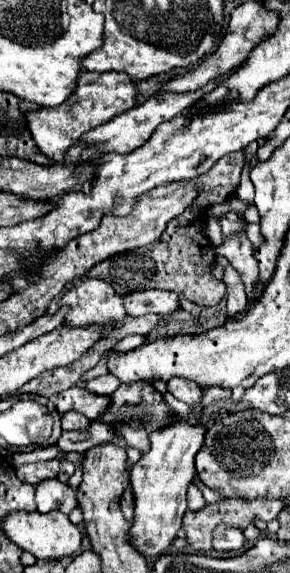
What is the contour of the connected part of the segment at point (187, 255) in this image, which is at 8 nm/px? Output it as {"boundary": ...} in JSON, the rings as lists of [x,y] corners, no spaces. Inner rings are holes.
{"boundary":[[[205,187],[199,191],[197,199],[189,209],[169,221],[167,231],[159,237],[159,241],[151,245],[145,245],[141,249],[133,249],[129,253],[119,253],[111,259],[105,259],[105,263],[95,265],[87,275],[107,281],[119,295],[127,295],[131,291],[145,291],[145,289],[167,289],[175,291],[189,301],[197,303],[199,307],[211,307],[217,305],[225,295],[225,283],[213,277],[215,267],[215,247],[205,235],[203,221],[205,221],[205,209],[209,205],[225,203],[233,195],[233,187],[213,189],[207,191]]]}

